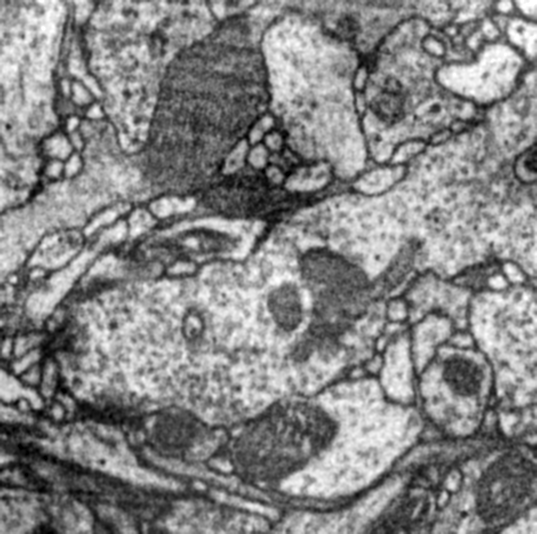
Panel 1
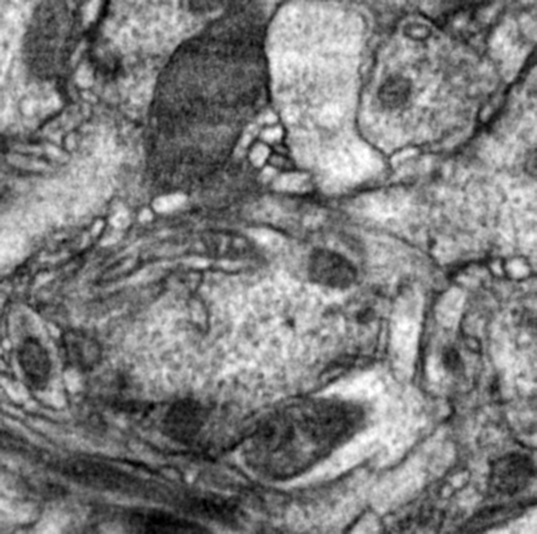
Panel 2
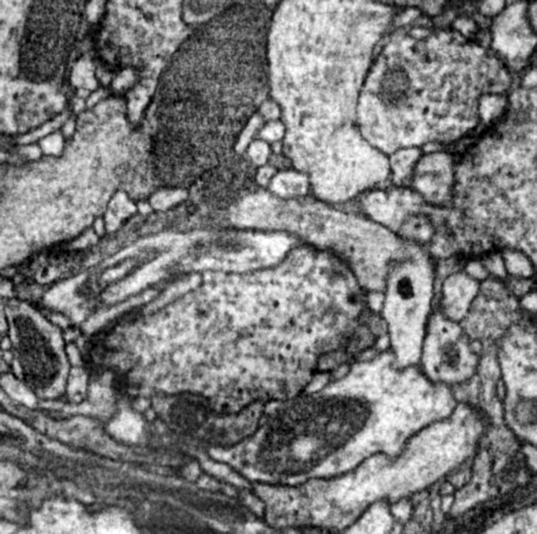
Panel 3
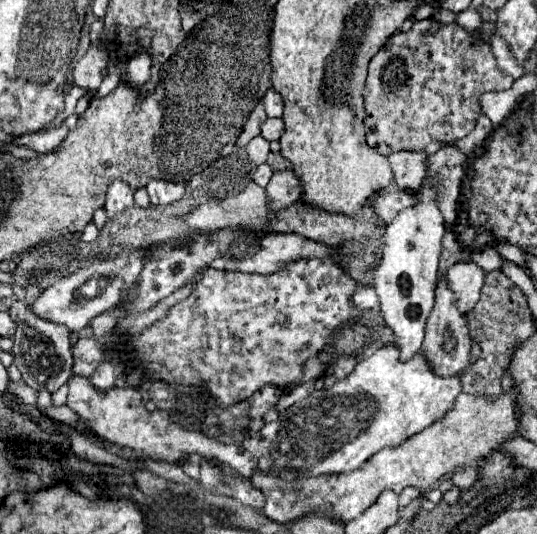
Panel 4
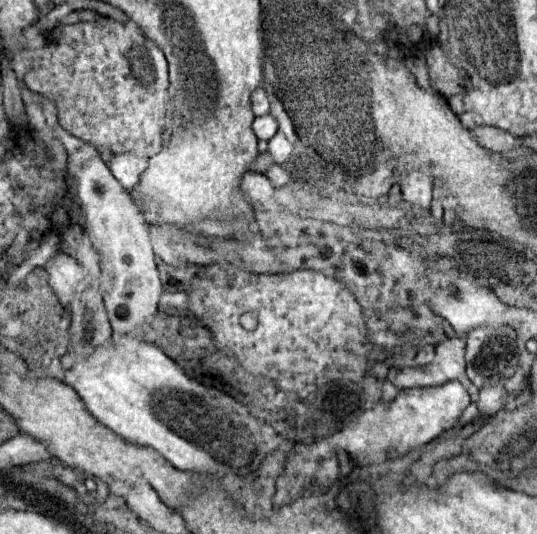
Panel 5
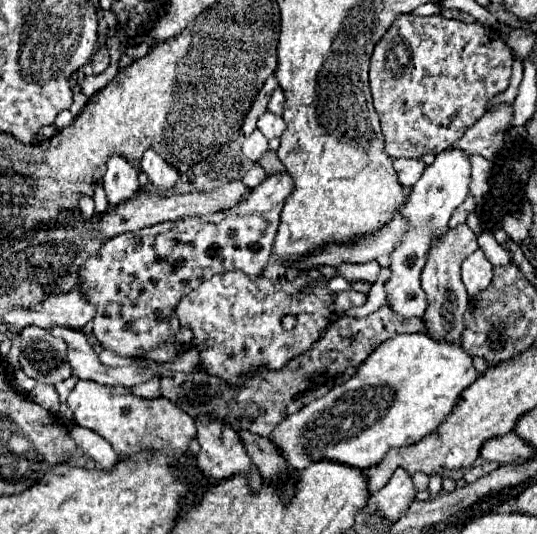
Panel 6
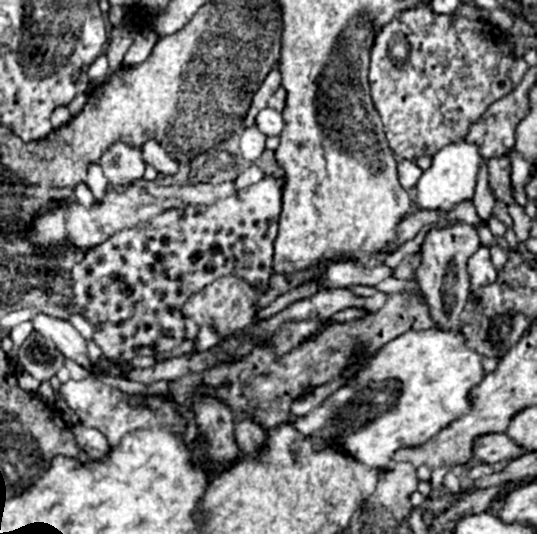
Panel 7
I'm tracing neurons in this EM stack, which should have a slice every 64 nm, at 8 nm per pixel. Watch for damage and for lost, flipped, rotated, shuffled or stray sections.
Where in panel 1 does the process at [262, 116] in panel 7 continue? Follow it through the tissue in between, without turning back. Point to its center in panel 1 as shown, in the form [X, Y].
[274, 141]

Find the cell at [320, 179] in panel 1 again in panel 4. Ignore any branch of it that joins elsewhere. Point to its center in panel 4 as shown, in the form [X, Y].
[284, 189]

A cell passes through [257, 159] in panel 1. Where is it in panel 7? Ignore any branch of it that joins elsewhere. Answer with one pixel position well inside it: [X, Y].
[253, 141]

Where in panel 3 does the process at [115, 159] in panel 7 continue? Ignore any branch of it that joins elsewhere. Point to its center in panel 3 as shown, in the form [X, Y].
[120, 209]

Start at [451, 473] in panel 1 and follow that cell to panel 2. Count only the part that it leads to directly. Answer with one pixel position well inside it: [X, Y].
[458, 480]

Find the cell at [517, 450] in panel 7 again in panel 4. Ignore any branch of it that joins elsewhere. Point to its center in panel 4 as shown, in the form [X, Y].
[526, 454]

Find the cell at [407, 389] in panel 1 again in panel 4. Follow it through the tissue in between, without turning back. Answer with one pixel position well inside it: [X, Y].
[406, 281]

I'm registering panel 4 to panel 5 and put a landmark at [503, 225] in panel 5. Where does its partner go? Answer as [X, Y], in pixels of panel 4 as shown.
[33, 225]

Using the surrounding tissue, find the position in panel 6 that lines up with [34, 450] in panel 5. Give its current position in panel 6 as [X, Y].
[502, 450]

